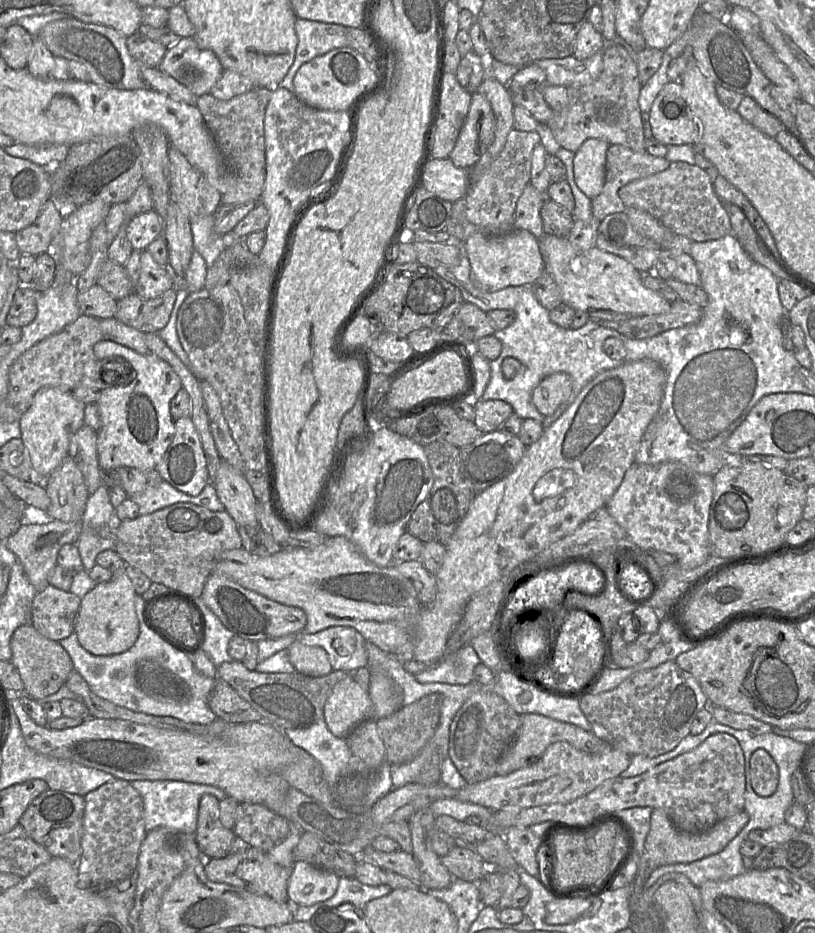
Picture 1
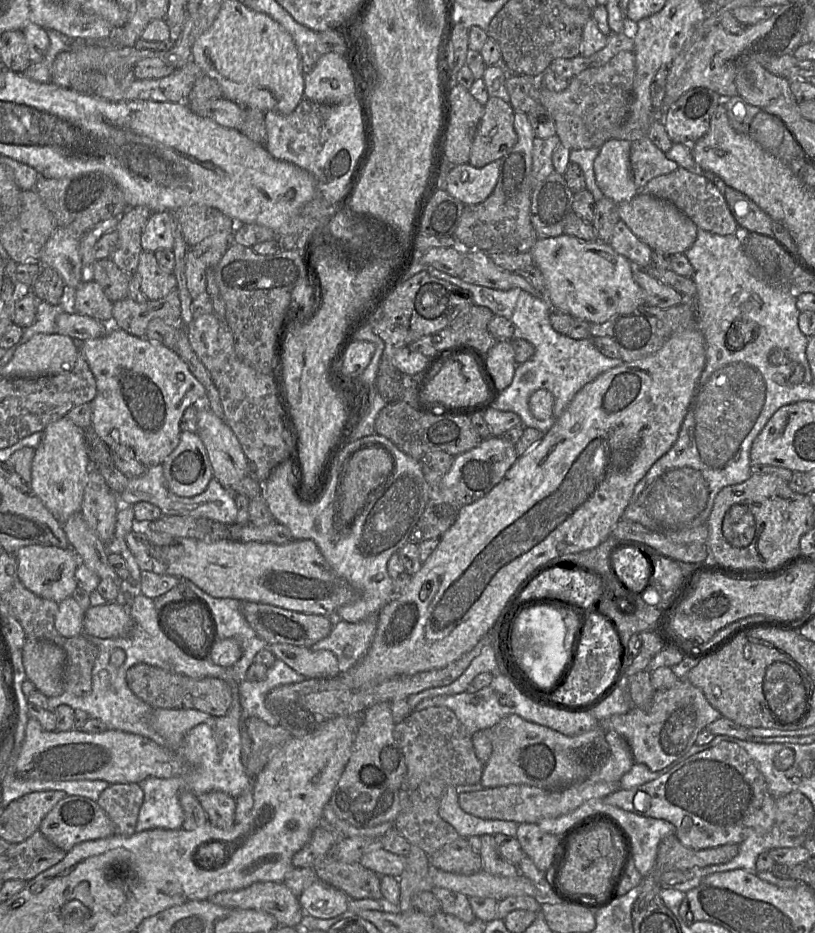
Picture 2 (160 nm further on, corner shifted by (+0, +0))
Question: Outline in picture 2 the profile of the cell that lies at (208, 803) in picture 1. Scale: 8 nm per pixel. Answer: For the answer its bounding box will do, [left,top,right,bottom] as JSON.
[199,791,236,829]

